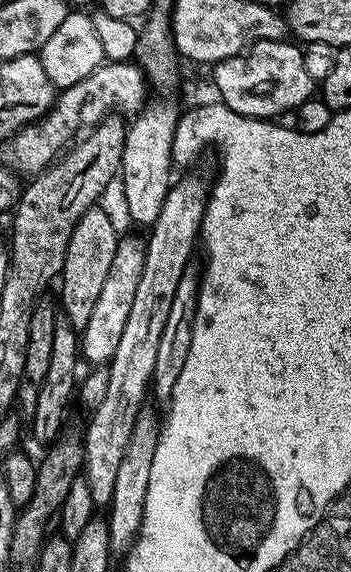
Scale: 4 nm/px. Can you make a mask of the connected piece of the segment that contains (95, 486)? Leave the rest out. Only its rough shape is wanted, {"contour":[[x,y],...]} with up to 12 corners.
{"contour":[[183,176],[149,226],[105,398],[82,433],[92,505],[110,505],[209,180]]}

